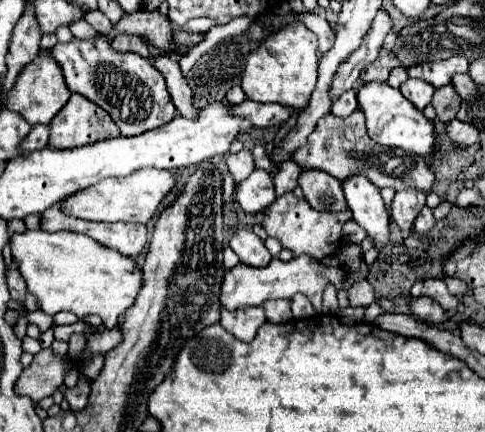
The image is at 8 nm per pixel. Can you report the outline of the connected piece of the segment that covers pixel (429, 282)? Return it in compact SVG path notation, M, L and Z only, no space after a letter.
M425 279L425 281L423 281L423 291L421 291L421 295L435 299L445 311L457 309L457 305L459 305L459 299L447 291L445 281L441 281L441 279Z

